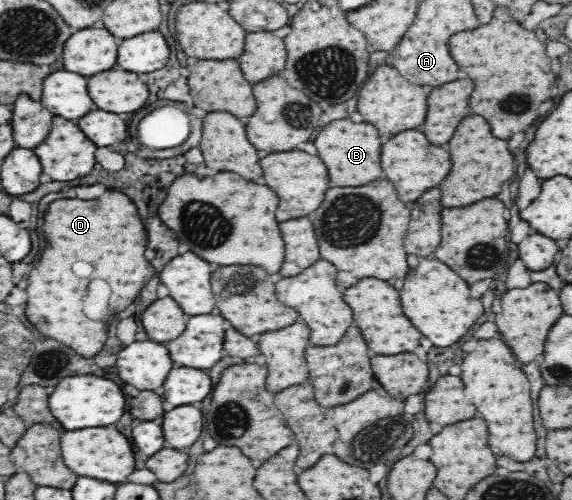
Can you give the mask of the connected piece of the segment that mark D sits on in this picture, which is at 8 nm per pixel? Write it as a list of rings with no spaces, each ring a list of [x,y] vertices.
[[[110,190],[96,200],[64,198],[48,206],[44,214],[44,234],[50,246],[46,246],[40,262],[30,272],[28,288],[24,290],[28,292],[28,302],[23,312],[28,324],[36,326],[39,336],[54,338],[84,358],[102,350],[110,316],[98,316],[94,320],[96,294],[90,292],[94,282],[104,282],[110,288],[106,306],[108,314],[116,314],[130,306],[142,286],[154,276],[150,262],[144,258],[146,246],[132,246],[146,244],[146,234],[136,214],[136,206],[128,196]]]

